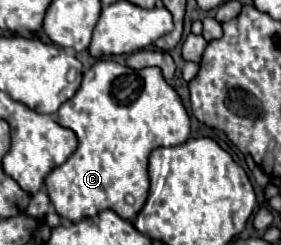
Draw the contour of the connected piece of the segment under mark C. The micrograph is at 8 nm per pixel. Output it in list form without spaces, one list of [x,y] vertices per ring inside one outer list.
[[[98,60],[90,70],[84,72],[78,92],[60,106],[56,122],[76,132],[78,148],[62,166],[54,168],[46,176],[44,184],[56,212],[70,222],[78,222],[86,216],[96,216],[102,210],[114,210],[120,218],[134,222],[148,198],[148,154],[160,146],[184,144],[190,136],[188,112],[176,90],[164,80],[162,70],[134,70],[114,60]]]

